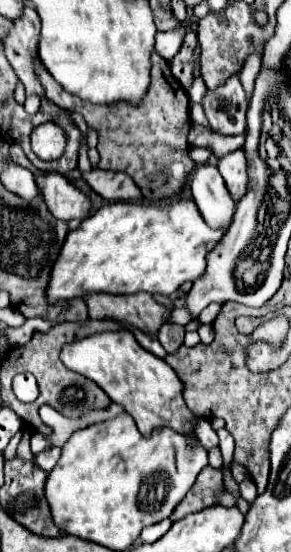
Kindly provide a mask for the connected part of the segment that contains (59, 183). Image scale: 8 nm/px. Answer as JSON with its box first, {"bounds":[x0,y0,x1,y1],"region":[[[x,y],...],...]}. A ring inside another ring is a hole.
{"bounds":[37,173,93,221],"region":[[[49,173],[45,177],[37,177],[37,185],[39,185],[39,191],[45,195],[45,203],[47,203],[49,211],[57,219],[83,221],[93,207],[91,199],[59,173]]]}

